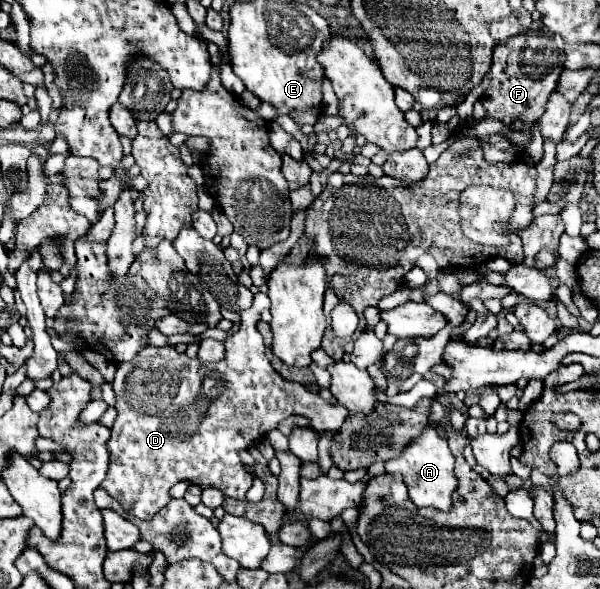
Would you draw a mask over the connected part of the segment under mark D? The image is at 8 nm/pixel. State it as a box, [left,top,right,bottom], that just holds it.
[102,292,348,520]

